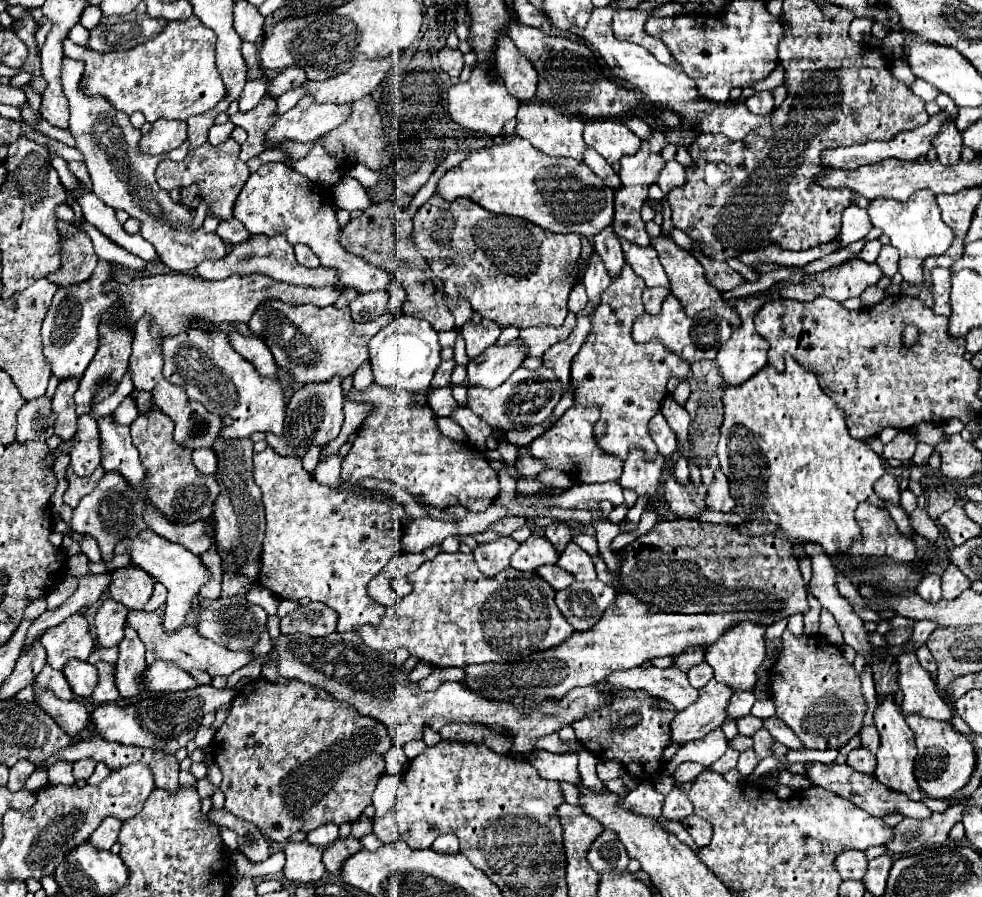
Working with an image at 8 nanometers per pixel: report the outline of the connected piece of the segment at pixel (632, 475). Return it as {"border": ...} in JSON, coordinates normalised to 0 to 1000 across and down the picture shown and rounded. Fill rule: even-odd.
{"border":[[[642,504],[635,515],[635,526],[629,533],[633,544],[646,546],[648,551],[656,551],[662,562],[668,564],[668,551],[672,551],[672,533],[676,524],[676,508],[668,508],[668,513],[654,513],[654,504]]]}

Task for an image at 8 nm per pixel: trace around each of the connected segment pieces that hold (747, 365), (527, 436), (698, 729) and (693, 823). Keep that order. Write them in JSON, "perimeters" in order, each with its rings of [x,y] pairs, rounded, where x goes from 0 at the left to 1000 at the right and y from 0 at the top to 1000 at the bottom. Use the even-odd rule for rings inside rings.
{"perimeters":[[[[764,334],[764,337],[754,337],[749,339],[749,348],[756,355],[756,363],[752,368],[745,368],[745,375],[739,379],[739,384],[735,384],[731,397],[729,397],[729,406],[731,406],[731,415],[733,419],[743,426],[743,430],[754,430],[758,428],[762,421],[766,421],[772,412],[776,412],[780,408],[780,392],[782,392],[782,381],[780,377],[776,377],[770,366],[768,366],[768,348],[772,348],[772,343],[776,343],[776,334]]],[[[556,466],[550,475],[544,475],[544,477],[538,477],[538,479],[532,479],[532,482],[503,482],[503,486],[505,488],[513,488],[515,493],[521,493],[523,497],[536,497],[536,495],[540,495],[540,491],[544,491],[546,486],[550,486],[558,475],[562,473],[562,468],[560,466]]],[[[723,758],[719,765],[715,765],[711,780],[686,798],[682,807],[684,829],[717,823],[723,814],[735,809],[739,803],[737,789],[743,776],[745,774],[739,771],[739,767],[735,767],[735,763],[729,758]]],[[[703,910],[703,914],[697,914],[695,919],[697,919],[697,923],[701,925],[701,930],[707,934],[707,939],[709,939],[711,943],[717,943],[719,939],[723,939],[723,934],[725,934],[725,923],[723,923],[723,919],[721,919],[719,914],[715,914],[713,910]]]]}

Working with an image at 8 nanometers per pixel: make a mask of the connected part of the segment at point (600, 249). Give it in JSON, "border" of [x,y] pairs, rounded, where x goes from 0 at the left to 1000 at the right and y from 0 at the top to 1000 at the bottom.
{"border":[[[617,252],[613,259],[609,259],[605,265],[605,276],[607,281],[613,285],[615,294],[617,294],[617,301],[621,303],[621,308],[629,308],[633,294],[635,294],[635,281],[633,281],[633,274],[631,274],[631,268],[629,263],[625,261],[625,254],[623,252]]]}

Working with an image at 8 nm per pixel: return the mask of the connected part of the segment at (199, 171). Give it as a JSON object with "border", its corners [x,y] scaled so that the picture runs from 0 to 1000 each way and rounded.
{"border":[[[232,154],[230,158],[216,163],[216,161],[206,161],[204,165],[198,167],[196,176],[187,176],[185,181],[175,181],[175,178],[165,178],[159,187],[159,203],[163,205],[165,212],[173,214],[185,207],[196,207],[200,205],[204,210],[204,219],[206,223],[212,227],[212,239],[220,241],[222,245],[236,245],[236,234],[238,234],[238,225],[244,216],[244,212],[248,210],[248,203],[255,196],[255,190],[251,185],[251,181],[246,181],[242,176],[244,172],[244,161],[236,154]]]}

